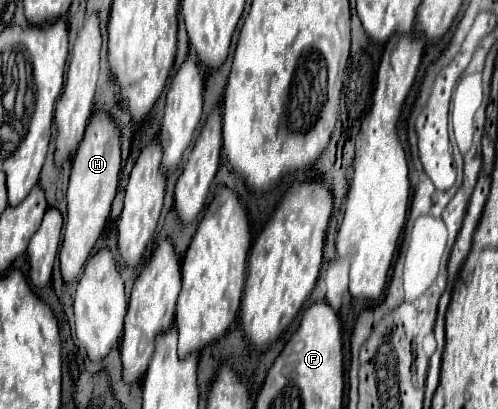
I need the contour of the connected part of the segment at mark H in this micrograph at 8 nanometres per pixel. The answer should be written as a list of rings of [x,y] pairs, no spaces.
[[[93,114],[93,122],[89,122],[89,134],[85,134],[85,142],[81,142],[81,150],[77,150],[77,158],[73,158],[71,162],[71,178],[67,188],[67,226],[59,252],[61,276],[65,284],[71,284],[81,274],[97,238],[105,228],[105,222],[111,212],[111,202],[115,198],[119,184],[119,170],[121,170],[119,132],[115,130],[107,114]]]

